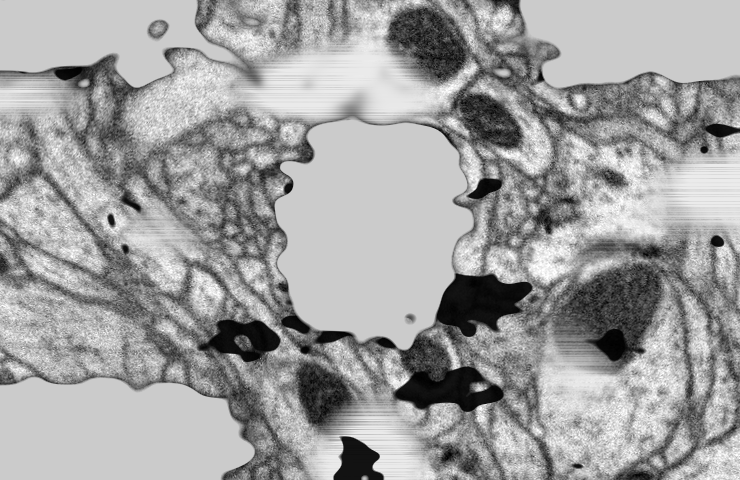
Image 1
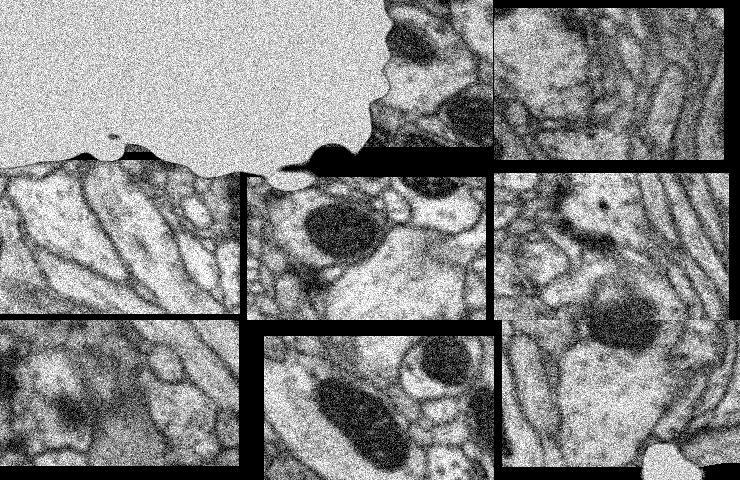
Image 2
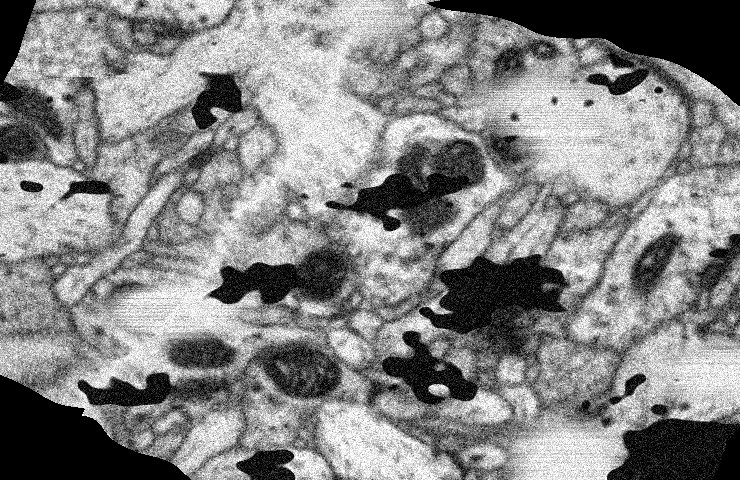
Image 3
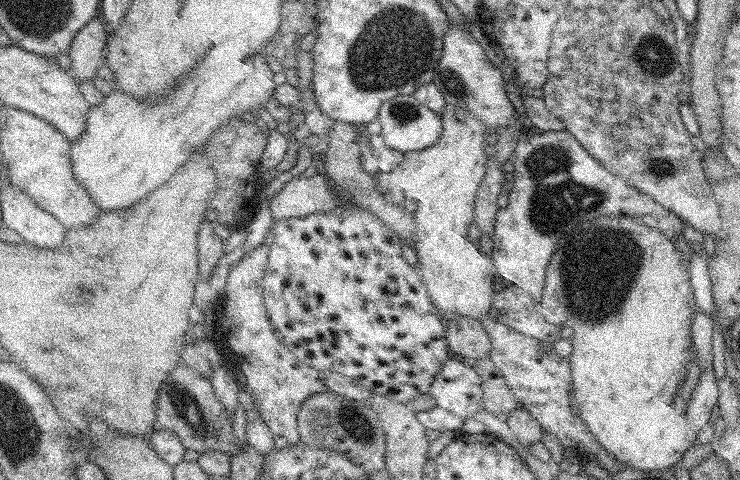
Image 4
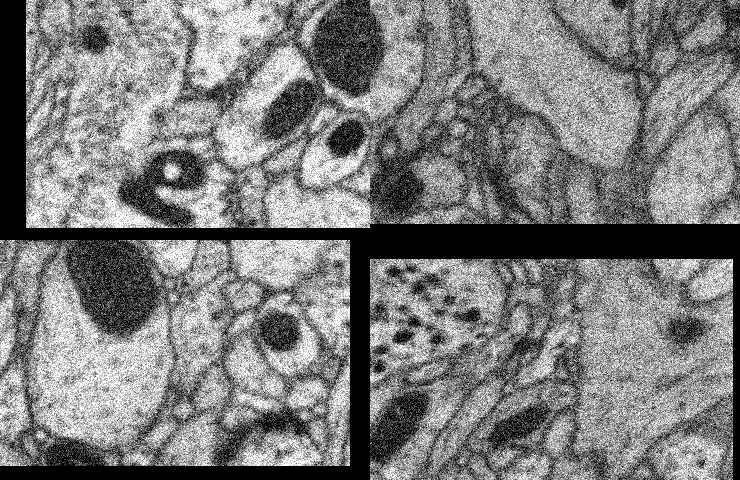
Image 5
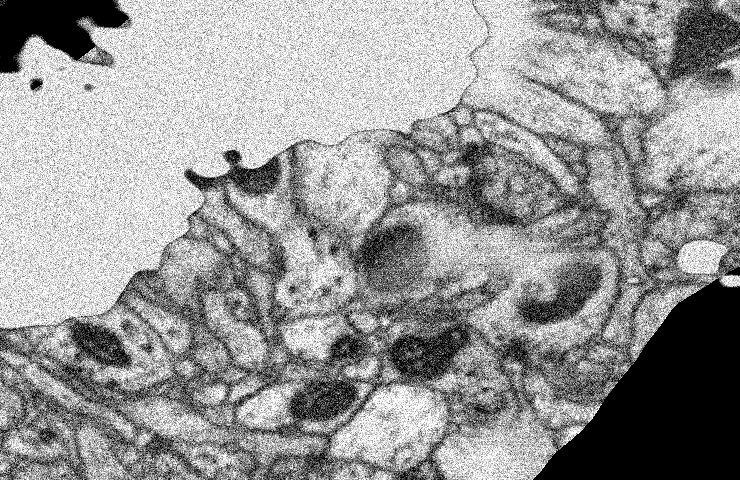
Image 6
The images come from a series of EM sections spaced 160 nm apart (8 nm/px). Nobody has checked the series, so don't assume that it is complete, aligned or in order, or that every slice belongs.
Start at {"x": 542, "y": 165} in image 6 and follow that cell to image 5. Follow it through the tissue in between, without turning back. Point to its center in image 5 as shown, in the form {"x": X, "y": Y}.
{"x": 561, "y": 336}

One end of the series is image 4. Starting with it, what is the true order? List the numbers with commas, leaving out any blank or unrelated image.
4, 5, 1, 2, 6, 3

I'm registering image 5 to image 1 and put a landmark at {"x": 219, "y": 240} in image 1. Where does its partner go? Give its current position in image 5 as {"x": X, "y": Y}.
{"x": 532, "y": 272}

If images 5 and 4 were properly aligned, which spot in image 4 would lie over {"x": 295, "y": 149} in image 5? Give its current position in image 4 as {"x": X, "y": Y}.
{"x": 457, "y": 127}

